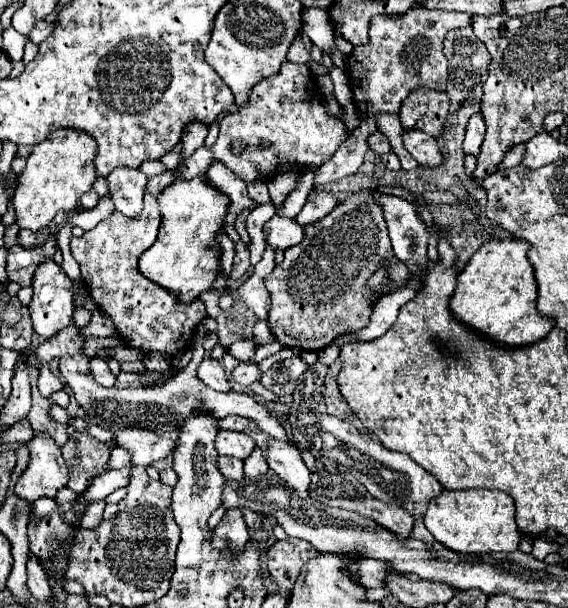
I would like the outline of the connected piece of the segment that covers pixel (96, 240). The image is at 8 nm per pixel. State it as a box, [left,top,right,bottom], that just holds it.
[70,170,206,356]

